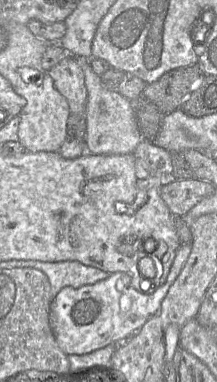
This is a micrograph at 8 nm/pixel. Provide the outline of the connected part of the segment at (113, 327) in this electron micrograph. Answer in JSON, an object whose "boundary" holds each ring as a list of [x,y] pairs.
{"boundary":[[[191,243],[181,244],[166,278],[158,287],[152,285],[147,291],[140,292],[131,285],[129,274],[121,271],[112,273],[108,278],[81,287],[63,287],[53,298],[50,311],[50,324],[56,342],[66,354],[86,354],[105,347],[110,343],[121,345],[135,334],[146,321],[154,316],[184,267],[192,250]]]}

